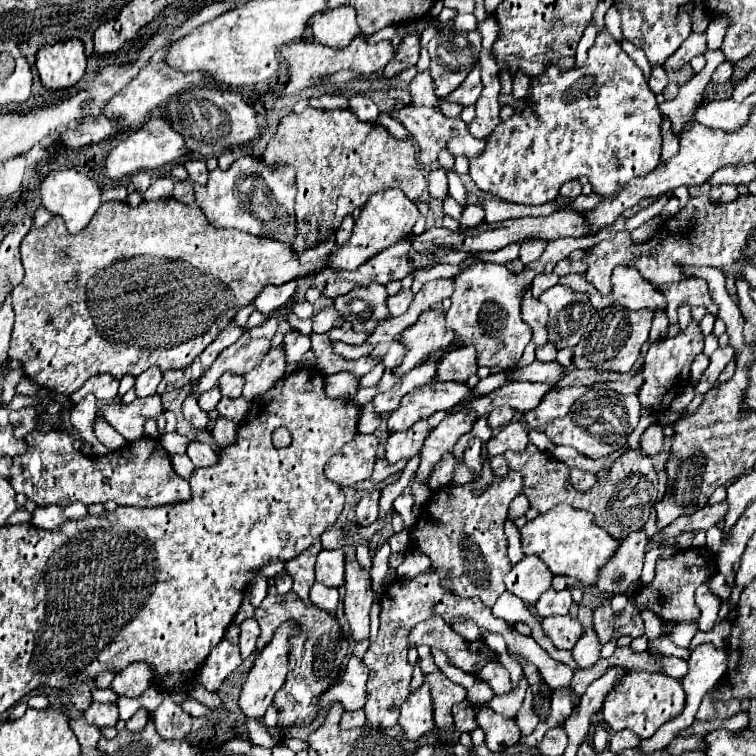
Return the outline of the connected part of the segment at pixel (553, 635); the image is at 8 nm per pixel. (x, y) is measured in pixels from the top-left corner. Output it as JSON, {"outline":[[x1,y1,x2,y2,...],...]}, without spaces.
{"outline":[[569,615,541,619,541,627,557,649,573,649,575,641,581,637,583,631,581,623,577,619,571,619]]}

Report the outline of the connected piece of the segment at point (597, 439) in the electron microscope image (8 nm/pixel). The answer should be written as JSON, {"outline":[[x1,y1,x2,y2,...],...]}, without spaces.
{"outline":[[593,389,583,397,579,397,565,417,553,419,545,427,545,435,555,445,567,445,577,449,585,457,597,459,613,453,615,449,627,443,627,437,633,433,633,429,639,423,639,413,641,413,641,405,637,393,623,395,611,389,599,389,599,391]]}

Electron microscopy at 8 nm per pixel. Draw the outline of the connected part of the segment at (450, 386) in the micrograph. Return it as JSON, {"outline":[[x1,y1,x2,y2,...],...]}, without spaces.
{"outline":[[439,383,421,385,401,399,401,405,389,417,389,431,405,431,419,419,427,419,435,411,449,411,471,393,465,383]]}

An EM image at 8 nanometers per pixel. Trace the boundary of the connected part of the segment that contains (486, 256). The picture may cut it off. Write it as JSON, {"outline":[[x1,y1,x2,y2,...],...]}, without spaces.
{"outline":[[513,243,496,252,471,252,468,257,481,259,483,262,497,263,506,265,506,263,519,258,520,244]]}

